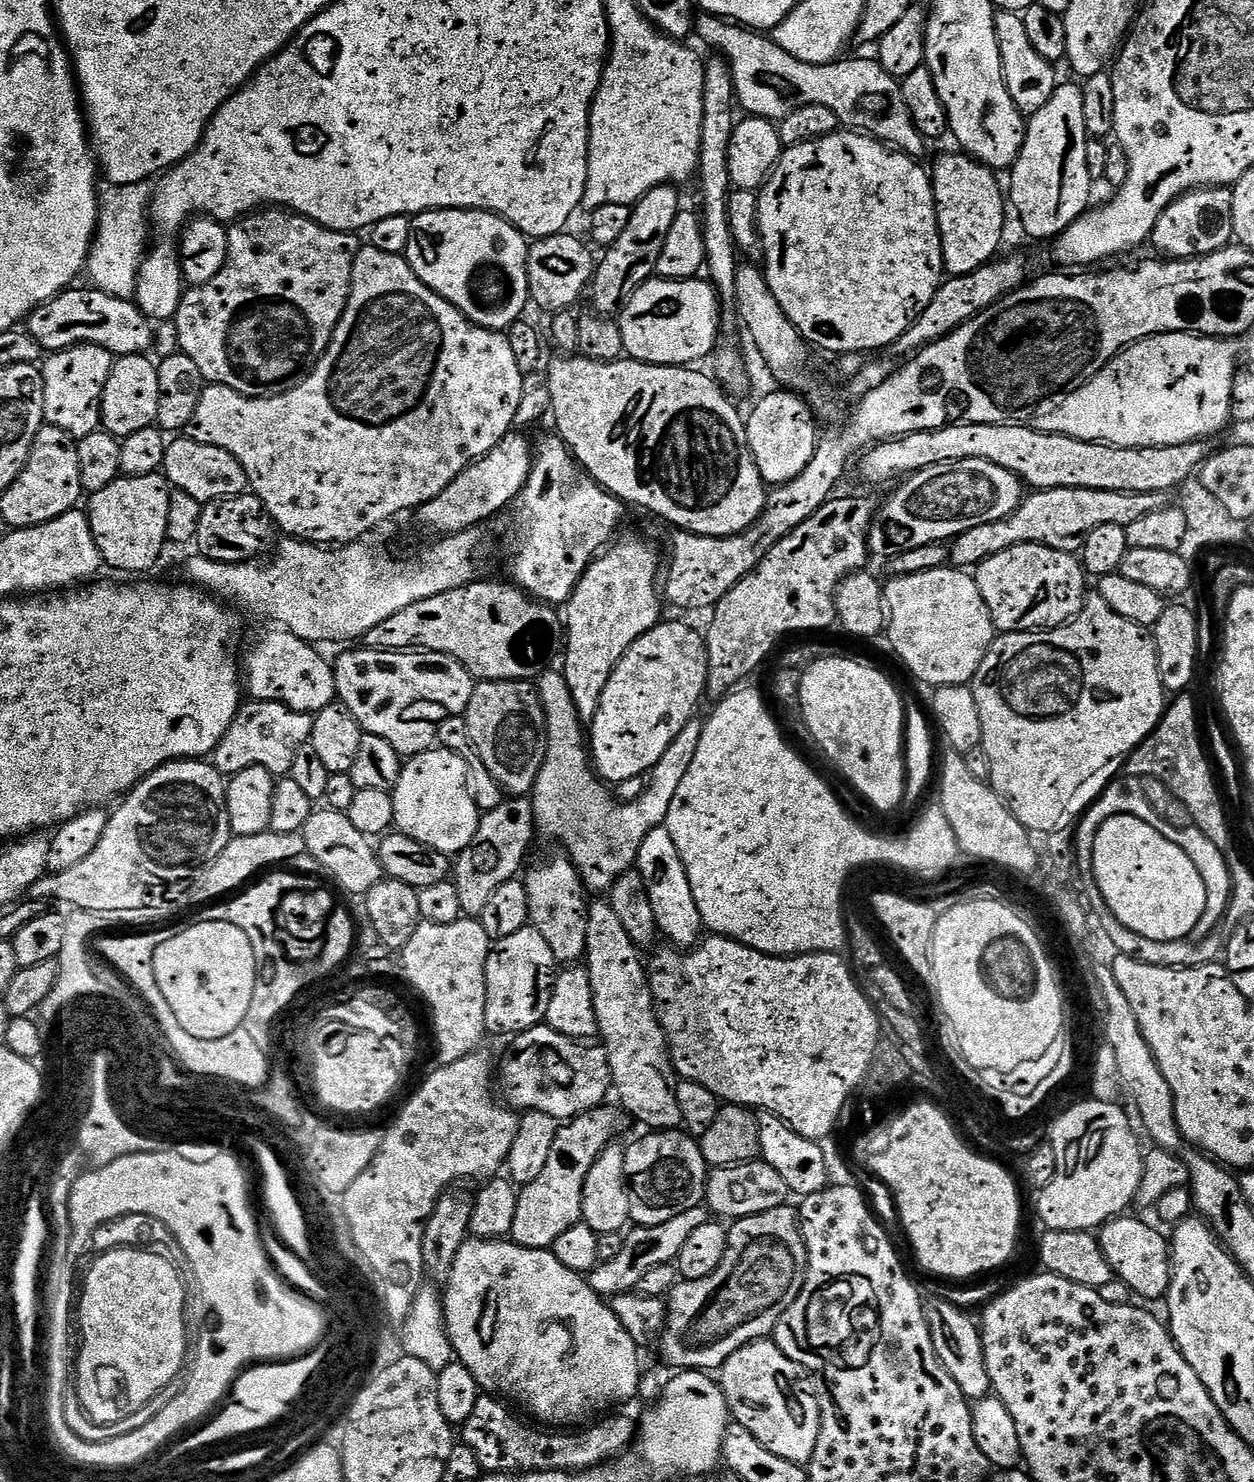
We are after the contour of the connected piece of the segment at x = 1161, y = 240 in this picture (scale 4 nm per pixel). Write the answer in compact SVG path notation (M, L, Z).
M1193 188L1191 192L1174 201L1152 231L1151 247L1156 247L1161 257L1170 260L1193 260L1196 256L1209 256L1219 248L1229 247L1233 243L1232 234L1232 188Z

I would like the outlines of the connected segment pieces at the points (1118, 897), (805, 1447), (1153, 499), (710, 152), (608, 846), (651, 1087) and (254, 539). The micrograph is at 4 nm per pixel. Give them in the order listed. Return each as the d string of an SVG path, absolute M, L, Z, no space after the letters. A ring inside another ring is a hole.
M1115 816L1102 822L1102 826L1094 838L1094 854L1092 855L1090 875L1095 880L1095 891L1106 902L1106 906L1112 911L1114 918L1118 918L1118 922L1122 922L1122 926L1126 926L1126 930L1134 930L1136 936L1150 938L1154 942L1187 941L1191 937L1194 926L1198 926L1198 918L1202 918L1202 910L1206 910L1206 886L1202 882L1202 874L1198 874L1198 866L1194 866L1194 862L1190 862L1186 853L1178 846L1174 846L1174 842L1170 842L1170 838L1158 834L1158 830L1154 830L1154 826L1150 826L1133 816Z
M775 1339L751 1340L746 1346L734 1350L730 1358L718 1370L718 1383L728 1403L731 1419L741 1424L747 1432L754 1434L770 1454L778 1454L778 1458L786 1458L786 1462L807 1465L814 1454L814 1446L818 1446L818 1430L820 1429L820 1407L816 1401L815 1391L809 1381L802 1375L801 1369L776 1345Z
M1046 488L1025 495L1011 514L998 522L986 522L982 526L974 526L974 530L966 530L955 537L950 544L950 560L961 570L975 569L986 558L994 558L994 554L1002 554L1002 550L1010 550L1019 544L1045 544L1059 552L1079 553L1083 549L1086 538L1098 526L1122 526L1128 528L1130 522L1138 522L1145 514L1154 514L1154 510L1165 507L1166 496L1163 492L1138 494L1137 492L1107 492L1106 490L1082 490L1081 488Z
M712 56L705 63L705 82L703 86L703 122L701 130L700 157L698 161L698 180L700 176L700 192L704 195L702 219L704 222L704 241L706 242L706 265L710 283L716 289L720 303L724 306L735 305L736 287L734 278L738 267L736 253L738 247L732 237L731 227L728 224L728 198L734 191L730 178L730 138L734 134L737 121L732 114L735 109L736 97L734 80L728 61L722 56ZM712 275L712 276L711 276Z
M563 671L545 672L539 677L538 691L548 745L544 765L530 793L536 831L541 837L557 840L565 848L561 849L579 870L589 893L604 894L623 872L635 865L646 834L667 821L670 802L682 778L686 778L686 770L690 770L694 762L698 742L702 742L704 720L689 720L678 738L670 742L666 754L662 754L662 758L653 766L645 791L636 800L624 803L605 787L590 763L586 728L574 706L574 697L570 695L570 686L566 686Z
M596 898L588 905L584 955L590 974L590 990L594 994L598 1034L607 1054L612 1088L625 1108L623 1111L646 1126L645 1129L677 1129L681 1125L677 1100L678 1077L648 985L646 964L643 959L640 961L641 949L636 947L630 934L626 934L618 914L614 914L607 899Z
M245 494L203 505L194 544L200 547L197 548L199 555L211 560L246 564L260 558L263 552L271 553L277 547L278 529L264 503L255 494Z

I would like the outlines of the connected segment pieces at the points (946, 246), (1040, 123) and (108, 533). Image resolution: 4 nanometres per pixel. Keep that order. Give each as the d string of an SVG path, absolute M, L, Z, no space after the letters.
M967 154L959 155L944 156L930 168L944 272L948 276L965 276L989 263L1004 240L1006 196L1000 193L997 173Z
M1064 82L1057 83L1054 94L1050 98L1050 102L1046 102L1046 106L1042 106L1042 110L1031 113L1026 120L1026 131L1024 133L1024 145L1022 150L1018 154L1015 164L1010 169L1010 175L1012 175L1012 196L1010 192L1010 204L1016 207L1016 212L1020 215L1020 224L1033 236L1036 240L1048 240L1060 235L1061 232L1067 230L1071 224L1083 216L1085 212L1089 211L1090 203L1088 199L1092 196L1092 187L1094 187L1094 181L1090 176L1089 170L1087 170L1086 150L1087 144L1090 141L1088 131L1086 130L1086 117L1082 114L1082 87L1077 84L1064 84Z
M121 475L102 490L87 497L88 521L94 542L105 565L120 572L148 572L160 560L164 544L169 543L166 526L170 516L170 494L173 489L167 476Z

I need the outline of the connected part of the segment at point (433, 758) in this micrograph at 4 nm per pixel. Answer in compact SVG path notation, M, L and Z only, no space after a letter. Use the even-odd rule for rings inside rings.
M433 746L401 767L398 786L391 792L395 827L403 835L445 854L459 854L474 838L482 815L468 789L466 762L449 748Z

